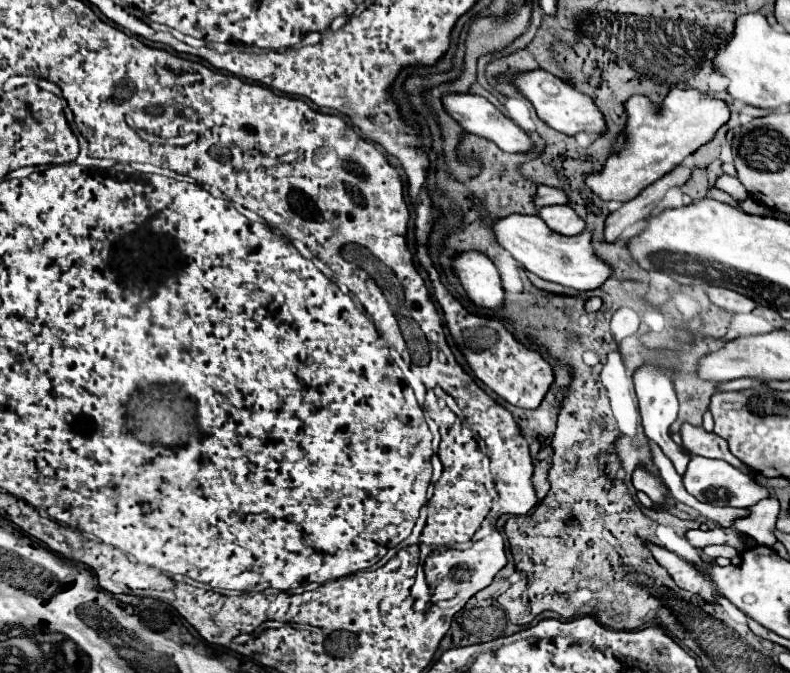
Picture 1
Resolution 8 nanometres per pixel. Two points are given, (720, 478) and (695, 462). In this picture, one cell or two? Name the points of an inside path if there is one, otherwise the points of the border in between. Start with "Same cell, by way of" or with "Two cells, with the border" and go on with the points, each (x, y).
Same cell, by way of (706, 476)

